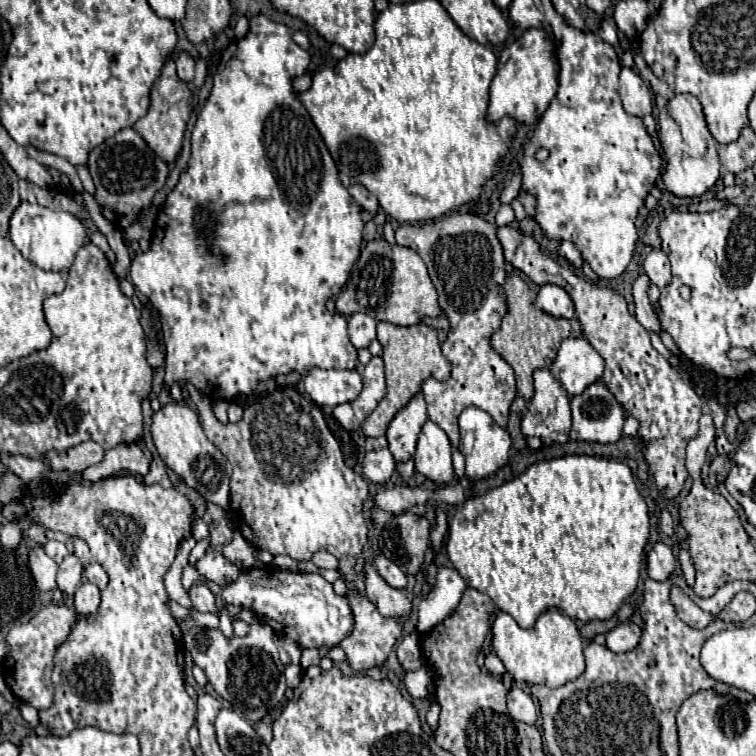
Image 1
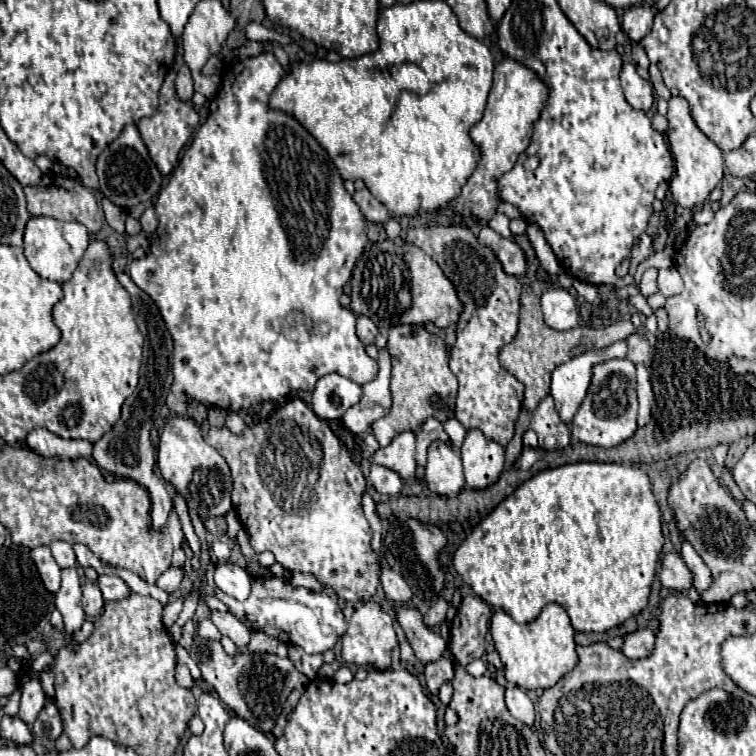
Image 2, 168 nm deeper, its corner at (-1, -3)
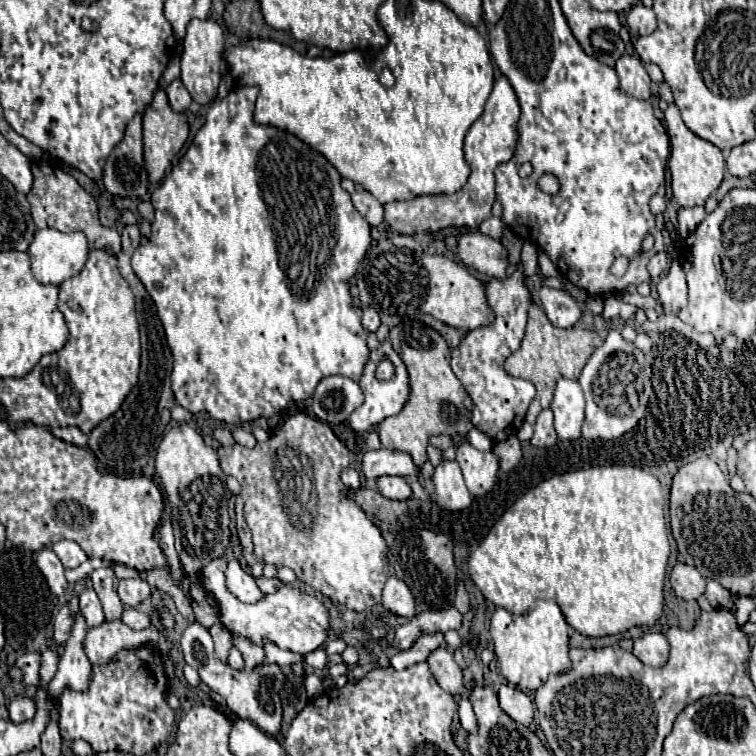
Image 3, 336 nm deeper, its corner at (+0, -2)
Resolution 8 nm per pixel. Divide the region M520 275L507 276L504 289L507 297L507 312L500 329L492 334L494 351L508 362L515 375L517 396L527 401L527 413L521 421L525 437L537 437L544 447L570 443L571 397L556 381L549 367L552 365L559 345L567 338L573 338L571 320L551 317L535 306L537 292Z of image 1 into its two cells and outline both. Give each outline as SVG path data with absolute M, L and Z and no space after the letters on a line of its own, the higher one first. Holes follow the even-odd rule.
M520 275L507 276L504 289L507 297L507 312L500 329L492 334L491 345L494 351L508 362L515 375L517 396L529 402L534 396L533 374L538 369L552 365L559 345L567 338L573 338L571 320L551 317L535 306L537 292Z
M549 368L538 369L533 374L534 396L527 402L527 413L521 421L521 431L525 437L537 437L542 440L544 447L570 443L571 428L571 397L556 381Z

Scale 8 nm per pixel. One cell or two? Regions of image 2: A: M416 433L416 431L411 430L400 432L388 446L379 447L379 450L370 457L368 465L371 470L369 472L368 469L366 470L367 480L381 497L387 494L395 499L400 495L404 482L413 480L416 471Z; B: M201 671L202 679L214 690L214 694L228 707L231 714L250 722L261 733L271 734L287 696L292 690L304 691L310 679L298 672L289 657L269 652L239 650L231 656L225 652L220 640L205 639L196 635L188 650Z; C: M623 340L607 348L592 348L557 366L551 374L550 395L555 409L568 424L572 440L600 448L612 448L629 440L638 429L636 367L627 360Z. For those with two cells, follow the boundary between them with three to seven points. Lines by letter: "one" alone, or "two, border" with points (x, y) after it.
A: two, border (370, 462), (379, 463), (393, 469), (405, 480)
B: one
C: two, border (625, 357), (607, 359), (598, 363), (592, 369), (592, 378), (587, 391), (569, 424)

